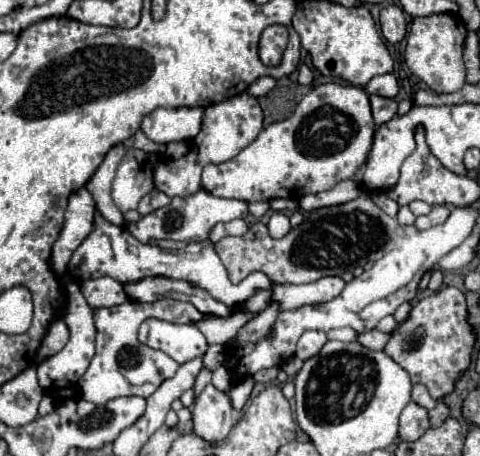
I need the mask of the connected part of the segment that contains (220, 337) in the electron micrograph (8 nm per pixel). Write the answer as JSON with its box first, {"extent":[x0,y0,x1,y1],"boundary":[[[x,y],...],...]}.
{"extent":[196,311,256,345],"boundary":[[[234,311],[230,317],[222,319],[222,317],[206,317],[202,319],[196,327],[206,335],[208,343],[214,345],[214,343],[226,343],[228,339],[234,339],[234,335],[250,321],[254,319],[256,315],[250,315],[250,313],[240,313],[240,311]]]}

